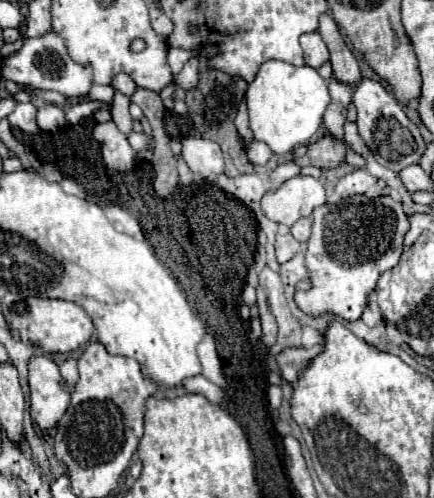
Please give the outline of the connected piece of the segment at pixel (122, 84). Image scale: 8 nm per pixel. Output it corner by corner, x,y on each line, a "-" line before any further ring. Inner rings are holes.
125,73
115,75
115,81
113,81
111,85
113,85
113,89
115,89
115,91
121,91
121,93
123,93
123,95
127,95
127,97
131,97
131,95
135,93
135,89
137,89
135,81
133,81
131,77
127,77

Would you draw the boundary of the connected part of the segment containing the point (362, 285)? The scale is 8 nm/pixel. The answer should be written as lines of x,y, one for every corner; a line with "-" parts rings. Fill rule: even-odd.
357,195
339,205
315,209
305,255
311,289
295,291
295,305
311,317
331,313
345,321
361,319
379,275
399,263
407,229
409,219
403,213
401,203
391,197
367,199

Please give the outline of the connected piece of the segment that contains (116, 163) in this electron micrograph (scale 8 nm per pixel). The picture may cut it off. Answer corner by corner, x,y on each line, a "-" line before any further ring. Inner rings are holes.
113,121
95,125
93,139
101,145
101,157
107,167
121,173
131,171
135,167
137,155
129,145
127,135
123,135

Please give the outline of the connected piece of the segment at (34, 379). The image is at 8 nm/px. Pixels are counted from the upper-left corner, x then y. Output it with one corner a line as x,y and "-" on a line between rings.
39,355
29,359
29,403
31,419
41,429
51,429
63,417
71,393
59,377
59,367
53,359

